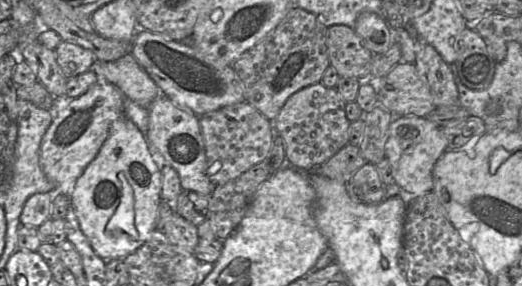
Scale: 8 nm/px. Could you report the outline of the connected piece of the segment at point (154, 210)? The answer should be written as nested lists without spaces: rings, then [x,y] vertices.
[[[122,116],[115,120],[97,156],[71,186],[71,203],[82,232],[106,262],[124,259],[157,229],[161,203],[161,170],[138,127]]]

